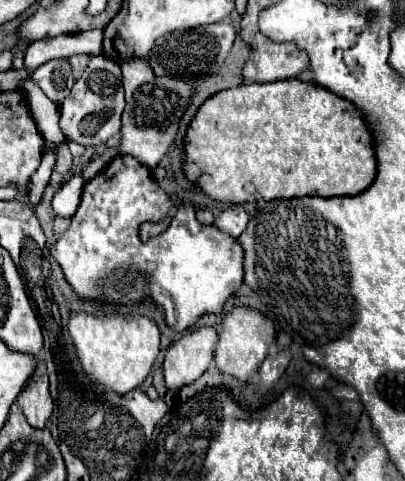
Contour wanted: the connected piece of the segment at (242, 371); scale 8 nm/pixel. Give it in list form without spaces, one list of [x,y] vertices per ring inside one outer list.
[[[232,306],[232,310],[226,314],[224,322],[222,322],[222,332],[216,344],[216,366],[228,374],[232,374],[234,378],[246,382],[252,372],[256,372],[260,368],[260,364],[264,362],[272,342],[274,342],[276,330],[270,318],[266,318],[260,310],[256,308],[248,308],[248,306]]]

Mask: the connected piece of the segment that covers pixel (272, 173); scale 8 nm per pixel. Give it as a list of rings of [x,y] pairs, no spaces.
[[[286,78],[286,80],[266,82],[266,84],[242,84],[242,86],[234,86],[234,88],[214,94],[200,106],[200,110],[196,112],[192,124],[186,132],[186,138],[184,138],[184,150],[186,150],[184,170],[192,182],[196,182],[208,196],[212,196],[214,200],[220,200],[220,202],[256,202],[260,198],[274,200],[274,198],[300,198],[300,196],[322,196],[322,198],[356,196],[374,182],[376,172],[378,172],[376,150],[372,144],[374,144],[372,132],[368,130],[364,114],[350,100],[336,96],[334,92],[330,92],[326,88],[320,88],[312,80],[302,82],[300,78]]]

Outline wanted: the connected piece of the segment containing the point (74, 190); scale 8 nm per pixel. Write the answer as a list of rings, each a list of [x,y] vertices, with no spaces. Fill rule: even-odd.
[[[78,174],[66,181],[60,190],[56,192],[52,206],[56,216],[72,216],[80,204],[80,196],[82,196],[82,188],[84,188],[84,178]]]

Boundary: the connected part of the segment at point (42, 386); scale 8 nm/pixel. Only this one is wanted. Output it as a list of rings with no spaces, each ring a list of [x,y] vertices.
[[[42,360],[38,362],[38,370],[36,370],[32,382],[26,386],[26,390],[18,398],[18,404],[20,404],[20,408],[22,408],[30,426],[44,428],[48,424],[48,420],[52,416],[54,402],[50,398],[46,364]]]

